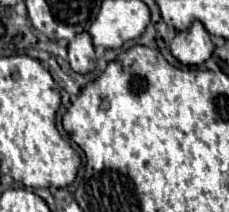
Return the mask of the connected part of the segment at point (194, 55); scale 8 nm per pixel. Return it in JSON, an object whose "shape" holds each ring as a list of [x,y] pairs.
{"shape":[[[193,22],[191,28],[177,32],[171,42],[171,54],[185,66],[197,66],[211,58],[213,42],[201,22]]]}

